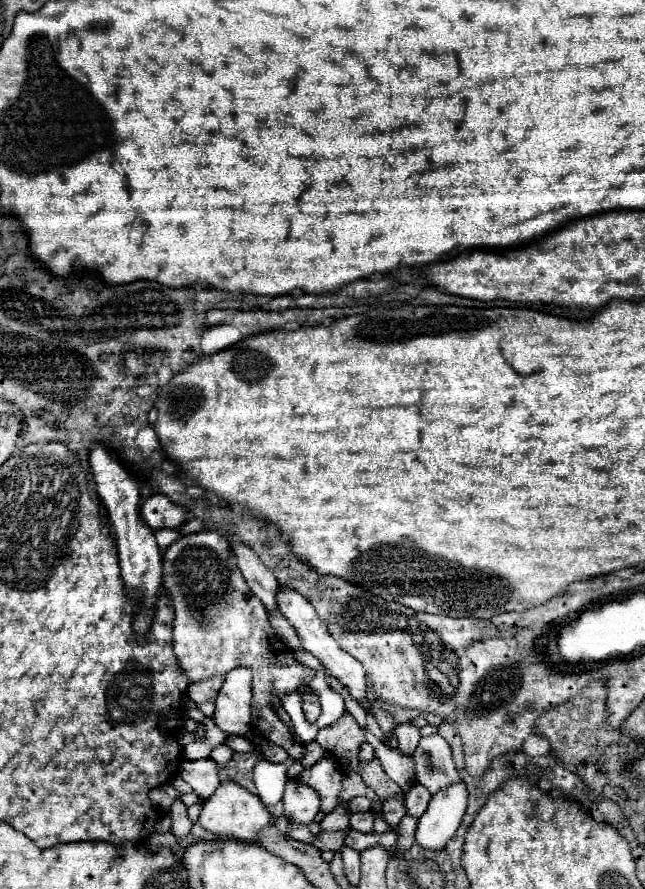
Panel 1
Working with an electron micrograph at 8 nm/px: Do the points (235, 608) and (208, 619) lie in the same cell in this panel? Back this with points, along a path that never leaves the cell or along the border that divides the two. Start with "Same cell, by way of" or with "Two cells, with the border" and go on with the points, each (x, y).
Same cell, by way of (221, 612)

